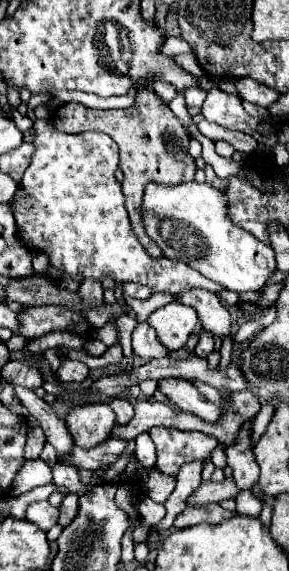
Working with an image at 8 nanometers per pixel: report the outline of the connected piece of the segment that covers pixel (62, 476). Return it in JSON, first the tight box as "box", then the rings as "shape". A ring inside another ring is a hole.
{"box":[52,462,86,494],"shape":[[[56,462],[52,466],[52,480],[54,480],[54,484],[66,486],[70,492],[78,492],[78,494],[82,494],[86,488],[78,476],[78,470],[64,462]]]}

